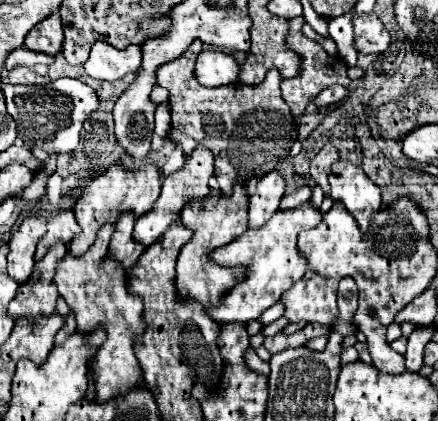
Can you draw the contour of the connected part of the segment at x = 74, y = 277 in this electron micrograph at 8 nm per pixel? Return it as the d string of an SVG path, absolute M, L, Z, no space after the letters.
M102 228L96 236L96 242L86 250L82 258L66 258L58 264L54 282L58 286L60 296L66 300L70 310L76 316L78 332L82 336L92 334L96 328L104 326L106 340L96 348L94 358L90 358L88 368L94 376L96 384L96 400L104 404L112 400L112 396L124 396L134 388L142 386L144 372L134 352L134 344L144 336L144 316L142 316L142 300L136 294L126 290L126 272L124 268L116 268L110 260L104 260L104 252L108 250L108 240L114 228Z

